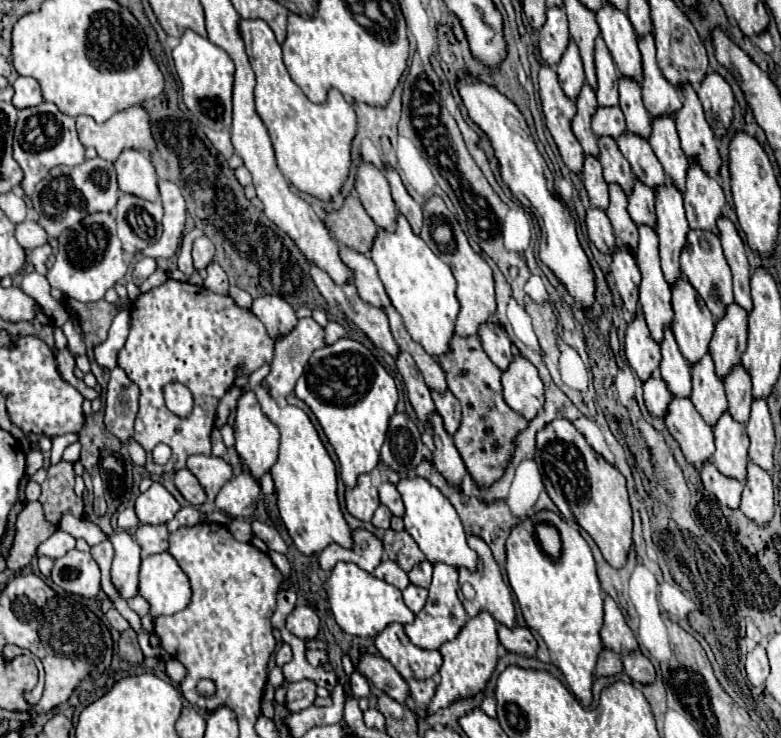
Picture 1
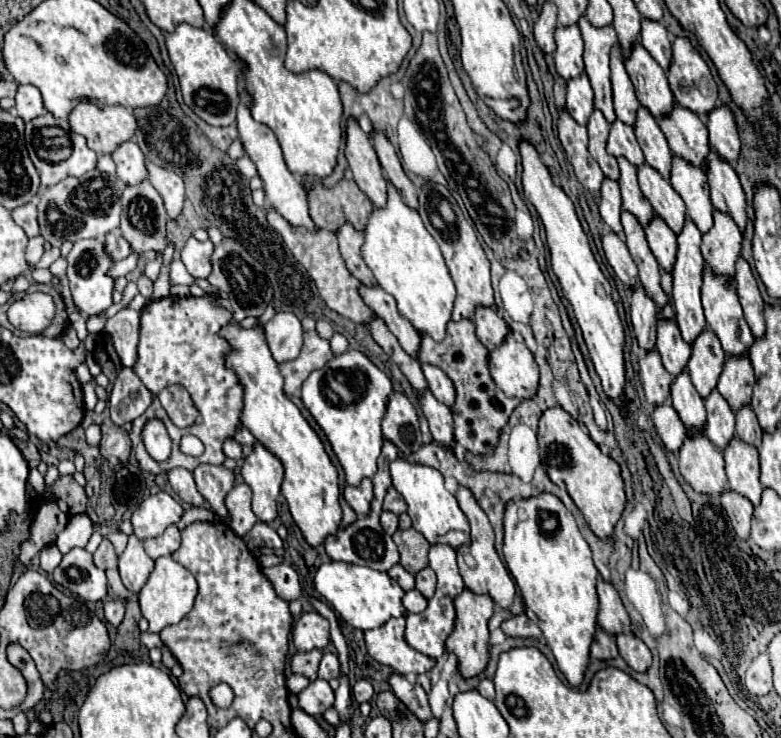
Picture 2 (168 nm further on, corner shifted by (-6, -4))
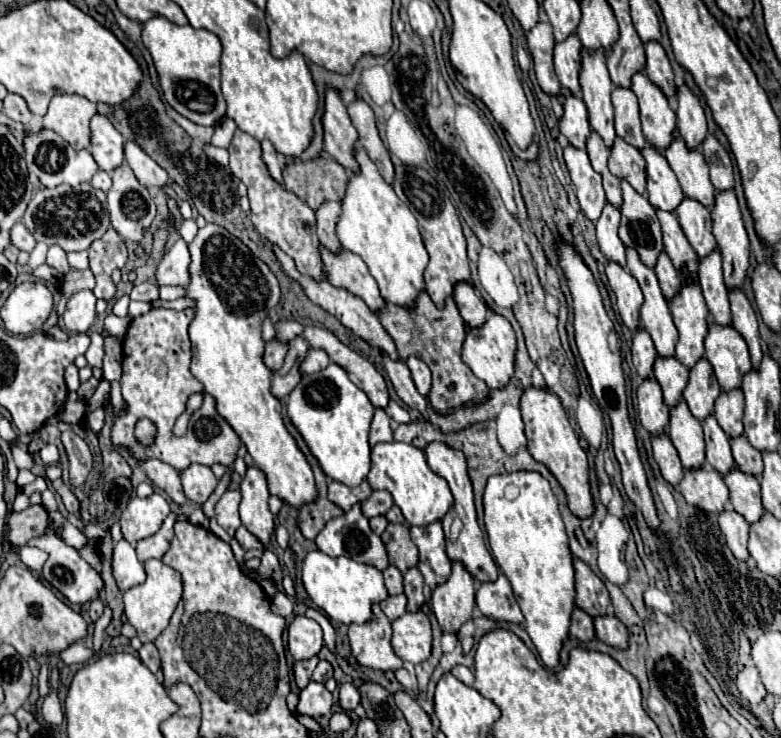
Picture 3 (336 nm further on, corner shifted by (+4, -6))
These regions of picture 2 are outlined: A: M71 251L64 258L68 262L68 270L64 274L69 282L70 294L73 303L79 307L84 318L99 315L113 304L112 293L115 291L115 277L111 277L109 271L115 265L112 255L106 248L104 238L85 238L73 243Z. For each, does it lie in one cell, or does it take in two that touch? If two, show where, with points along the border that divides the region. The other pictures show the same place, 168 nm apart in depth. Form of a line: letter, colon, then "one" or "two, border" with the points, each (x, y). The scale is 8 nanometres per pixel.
A: one

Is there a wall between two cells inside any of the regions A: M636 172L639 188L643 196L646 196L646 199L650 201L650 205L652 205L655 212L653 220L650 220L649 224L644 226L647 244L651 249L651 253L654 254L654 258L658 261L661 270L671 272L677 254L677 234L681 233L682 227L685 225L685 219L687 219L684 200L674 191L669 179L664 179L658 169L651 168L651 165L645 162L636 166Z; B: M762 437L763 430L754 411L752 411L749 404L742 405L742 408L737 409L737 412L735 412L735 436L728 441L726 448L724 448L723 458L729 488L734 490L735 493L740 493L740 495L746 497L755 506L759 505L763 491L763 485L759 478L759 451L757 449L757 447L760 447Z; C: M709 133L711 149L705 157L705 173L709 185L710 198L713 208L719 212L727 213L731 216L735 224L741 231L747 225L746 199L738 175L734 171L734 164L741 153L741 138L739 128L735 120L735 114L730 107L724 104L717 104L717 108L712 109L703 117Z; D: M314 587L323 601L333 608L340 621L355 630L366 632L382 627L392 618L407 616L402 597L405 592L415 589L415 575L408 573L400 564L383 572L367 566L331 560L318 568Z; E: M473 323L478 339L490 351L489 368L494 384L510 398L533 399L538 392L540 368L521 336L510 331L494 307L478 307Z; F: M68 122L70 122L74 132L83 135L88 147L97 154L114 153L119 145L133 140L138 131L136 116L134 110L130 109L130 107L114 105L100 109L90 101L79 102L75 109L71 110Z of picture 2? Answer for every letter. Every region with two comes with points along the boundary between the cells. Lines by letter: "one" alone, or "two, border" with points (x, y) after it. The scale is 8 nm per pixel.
A: two, border (655, 214), (667, 224), (676, 234)
B: two, border (734, 436), (738, 436), (756, 448)
C: two, border (711, 148), (722, 157), (733, 165)
D: two, border (387, 572), (395, 582), (404, 592)
E: two, border (511, 332), (500, 344), (490, 351)
F: one

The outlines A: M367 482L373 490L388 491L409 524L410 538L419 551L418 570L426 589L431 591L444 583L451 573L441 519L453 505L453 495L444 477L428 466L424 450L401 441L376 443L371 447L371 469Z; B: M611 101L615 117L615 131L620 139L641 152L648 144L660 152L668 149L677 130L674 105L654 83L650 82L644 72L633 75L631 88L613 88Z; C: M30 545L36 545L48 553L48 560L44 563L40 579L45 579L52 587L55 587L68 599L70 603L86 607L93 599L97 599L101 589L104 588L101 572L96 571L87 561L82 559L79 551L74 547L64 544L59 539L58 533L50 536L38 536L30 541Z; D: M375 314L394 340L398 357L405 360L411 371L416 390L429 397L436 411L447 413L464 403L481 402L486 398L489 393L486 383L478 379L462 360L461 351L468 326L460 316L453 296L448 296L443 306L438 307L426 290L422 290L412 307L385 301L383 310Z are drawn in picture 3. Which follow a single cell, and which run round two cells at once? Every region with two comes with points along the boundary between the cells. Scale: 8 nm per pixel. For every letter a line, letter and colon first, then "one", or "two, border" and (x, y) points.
A: two, border (440, 520), (437, 519), (424, 526), (409, 526)
B: two, border (631, 88), (630, 90), (637, 99), (642, 134), (649, 143)
C: one
D: two, border (404, 359), (411, 355), (417, 356), (427, 366), (431, 381), (428, 395)

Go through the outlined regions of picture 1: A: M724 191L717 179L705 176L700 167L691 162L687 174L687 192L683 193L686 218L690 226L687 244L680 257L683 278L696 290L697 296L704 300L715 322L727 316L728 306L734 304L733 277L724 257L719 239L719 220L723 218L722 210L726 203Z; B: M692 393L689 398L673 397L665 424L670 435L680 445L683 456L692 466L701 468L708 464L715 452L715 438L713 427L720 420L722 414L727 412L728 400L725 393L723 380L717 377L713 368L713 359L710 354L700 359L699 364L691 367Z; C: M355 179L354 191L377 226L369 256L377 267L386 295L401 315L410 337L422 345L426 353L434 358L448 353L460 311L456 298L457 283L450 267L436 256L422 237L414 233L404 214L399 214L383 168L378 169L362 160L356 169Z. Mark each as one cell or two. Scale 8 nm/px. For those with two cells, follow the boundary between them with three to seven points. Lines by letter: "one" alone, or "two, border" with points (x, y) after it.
A: two, border (690, 230), (700, 229), (718, 236)
B: two, border (689, 397), (701, 418), (712, 427)
C: two, border (398, 213), (395, 224), (391, 229), (377, 228)

